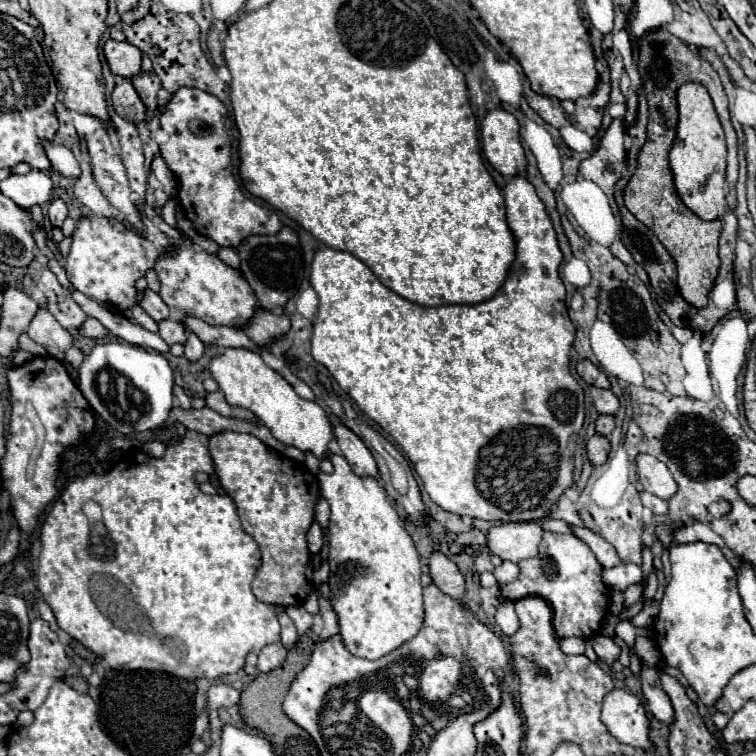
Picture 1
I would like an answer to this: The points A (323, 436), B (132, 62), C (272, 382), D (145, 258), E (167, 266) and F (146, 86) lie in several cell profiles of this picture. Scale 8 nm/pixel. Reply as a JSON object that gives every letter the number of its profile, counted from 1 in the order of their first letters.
{"A":1,"B":2,"C":1,"D":3,"E":4,"F":5}

